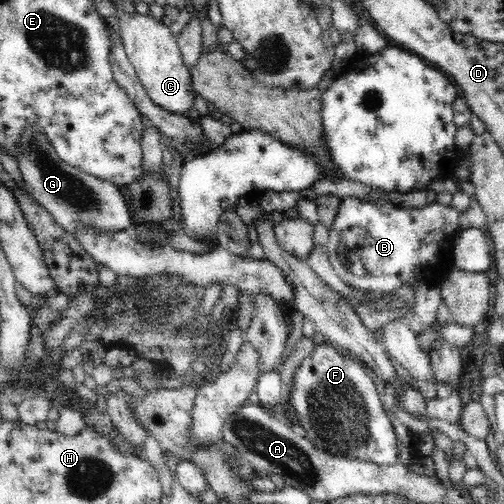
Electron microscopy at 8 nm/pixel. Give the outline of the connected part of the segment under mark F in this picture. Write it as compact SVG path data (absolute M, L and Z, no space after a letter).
M325 342L315 345L310 356L306 357L300 366L295 370L293 383L291 385L291 403L294 405L298 429L314 442L320 450L344 456L351 460L362 462L374 462L378 466L390 466L396 464L396 454L399 454L401 447L399 439L396 438L394 427L386 410L380 402L380 392L376 392L372 382L370 371L356 357L337 349L332 344Z

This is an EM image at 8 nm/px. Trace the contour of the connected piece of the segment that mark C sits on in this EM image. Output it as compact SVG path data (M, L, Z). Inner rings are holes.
M118 14L118 16L124 40L123 48L150 101L170 113L186 115L193 108L197 93L193 90L191 72L184 63L177 38L171 34L168 26L160 24L152 16L138 16L138 14L136 16Z

